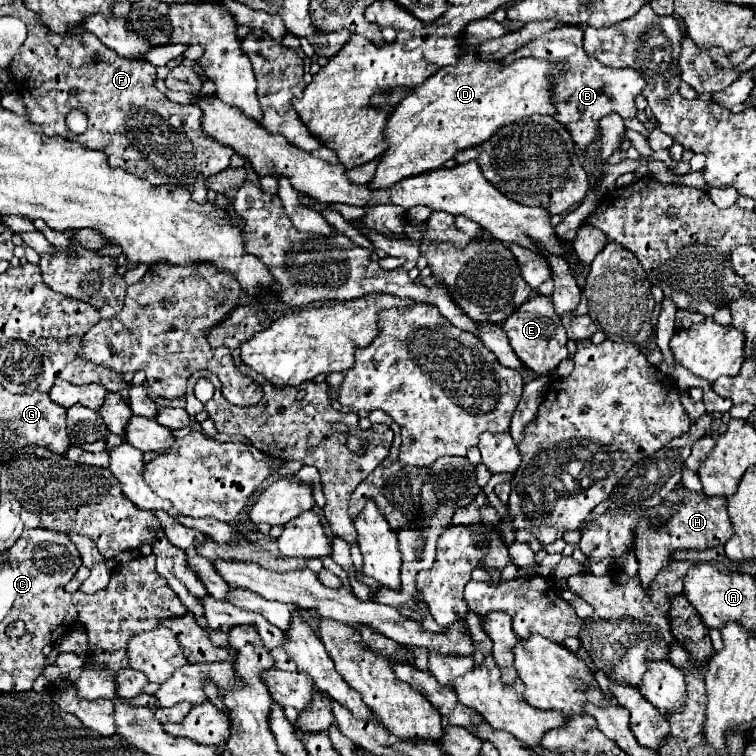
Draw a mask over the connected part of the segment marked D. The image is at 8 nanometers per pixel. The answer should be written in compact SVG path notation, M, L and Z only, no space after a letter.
M466 54L460 58L456 66L446 66L438 70L434 76L430 76L424 84L416 86L392 112L386 128L386 138L390 142L388 150L378 158L378 170L374 180L368 184L370 188L388 188L404 178L410 178L414 174L430 172L440 168L446 160L450 160L458 150L478 146L486 142L500 126L528 118L532 114L546 114L554 116L554 106L550 104L550 70L560 70L562 64L554 64L548 60L538 58L520 58L512 62L510 66L504 66L502 62L482 62L476 54Z

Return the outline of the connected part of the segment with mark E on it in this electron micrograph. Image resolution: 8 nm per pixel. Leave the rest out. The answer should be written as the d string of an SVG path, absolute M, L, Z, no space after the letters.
M530 296L514 314L506 318L502 328L508 334L510 346L520 362L538 376L550 374L564 358L568 358L566 328L562 326L560 316L554 312L554 304L548 296Z

